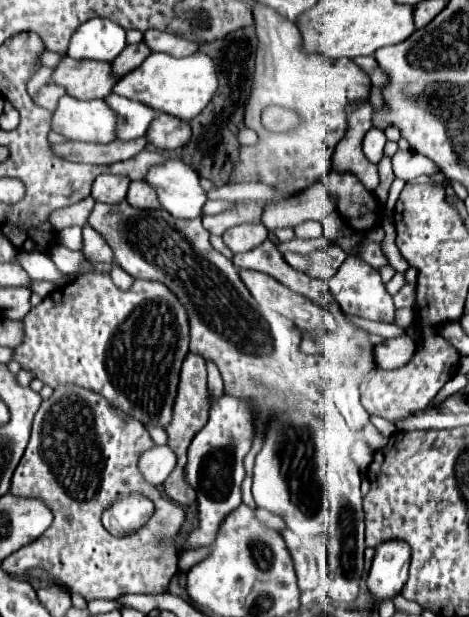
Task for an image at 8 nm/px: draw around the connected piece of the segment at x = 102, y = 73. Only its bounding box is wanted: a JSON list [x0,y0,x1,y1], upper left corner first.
[51,55,117,99]

